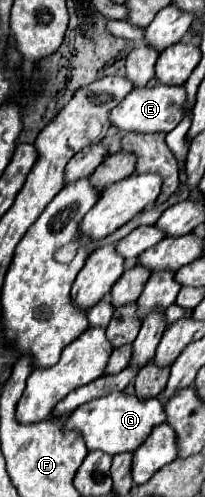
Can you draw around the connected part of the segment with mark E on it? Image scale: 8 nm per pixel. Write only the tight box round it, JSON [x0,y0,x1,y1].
[110,84,188,134]

